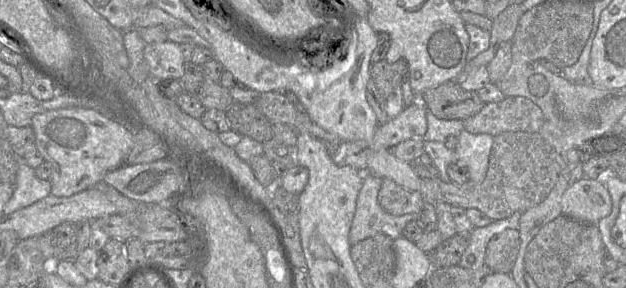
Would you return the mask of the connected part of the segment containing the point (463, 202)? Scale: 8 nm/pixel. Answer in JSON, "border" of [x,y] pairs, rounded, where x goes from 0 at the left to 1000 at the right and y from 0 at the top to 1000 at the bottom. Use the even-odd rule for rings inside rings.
{"border":[[[839,455],[805,458],[789,476],[778,604],[770,632],[762,635],[748,625],[740,639],[727,639],[720,628],[711,635],[701,618],[679,622],[679,705],[711,701],[720,715],[741,726],[759,722],[788,767],[812,757],[823,736],[837,736],[869,698],[904,580],[906,566],[896,535],[871,490],[861,462]]]}

